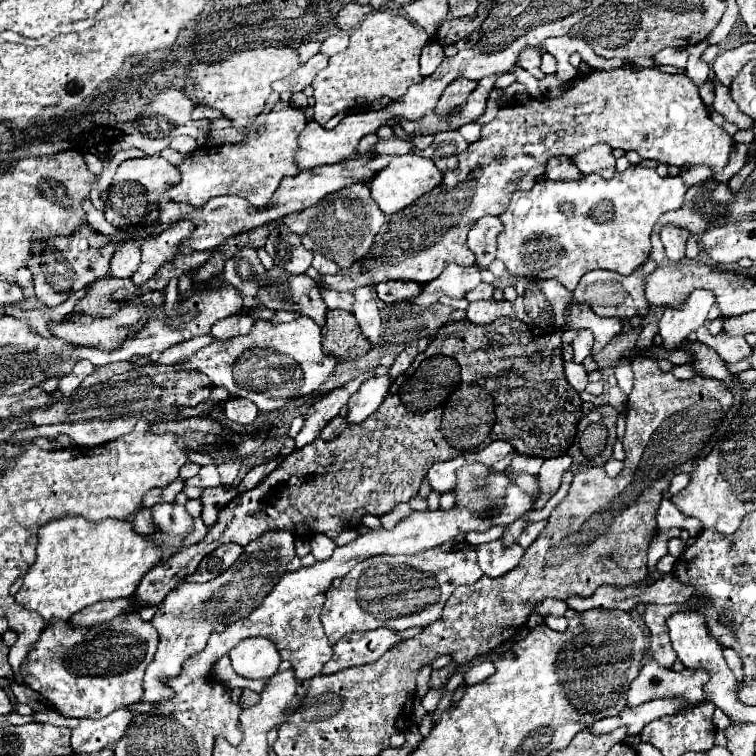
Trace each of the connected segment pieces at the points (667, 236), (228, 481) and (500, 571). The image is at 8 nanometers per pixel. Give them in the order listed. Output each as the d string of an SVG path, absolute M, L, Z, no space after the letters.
M662 227L662 245L666 251L666 257L670 261L680 261L684 257L684 247L686 247L686 239L690 237L690 233L684 233L678 227Z
M226 461L224 465L218 465L218 473L222 475L222 481L224 485L232 485L236 475L238 475L238 467L240 467L240 461Z
M492 541L478 545L476 553L478 553L478 565L484 571L484 575L500 577L520 563L524 549L518 543L514 543L512 547L502 547L502 541Z

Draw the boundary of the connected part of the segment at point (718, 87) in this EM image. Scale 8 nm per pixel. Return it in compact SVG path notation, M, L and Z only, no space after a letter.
M712 79L712 91L714 91L714 99L712 99L712 105L710 105L712 111L716 111L724 119L736 123L740 129L750 129L754 125L754 121L738 109L738 105L734 103L734 99L730 95L730 89L726 85Z

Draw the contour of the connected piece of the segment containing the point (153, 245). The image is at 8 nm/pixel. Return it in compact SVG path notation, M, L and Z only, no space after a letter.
M180 219L174 223L174 227L166 229L164 233L156 235L156 237L148 237L140 251L142 251L142 263L138 267L138 271L132 275L132 283L134 285L142 285L148 279L154 277L154 273L168 261L172 261L178 253L180 253L180 241L186 239L188 235L192 235L196 227L186 221Z

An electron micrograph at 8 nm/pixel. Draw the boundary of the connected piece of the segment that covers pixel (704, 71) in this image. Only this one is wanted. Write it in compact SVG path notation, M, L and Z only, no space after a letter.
M700 41L698 45L688 47L690 57L688 57L688 67L686 67L686 75L694 81L696 87L702 87L708 79L710 79L710 65L700 61L700 53L708 47L708 41Z

